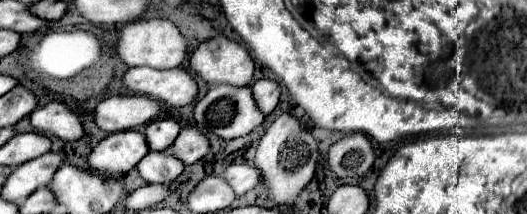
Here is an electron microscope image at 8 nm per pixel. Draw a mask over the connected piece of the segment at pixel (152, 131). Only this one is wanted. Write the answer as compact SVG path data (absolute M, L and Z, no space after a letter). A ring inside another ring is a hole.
M161 119L161 121L151 121L145 129L145 139L151 151L165 151L179 135L181 127L173 119Z

